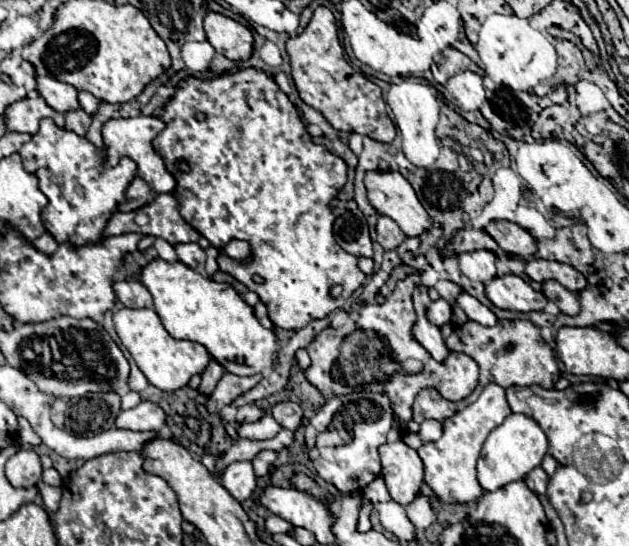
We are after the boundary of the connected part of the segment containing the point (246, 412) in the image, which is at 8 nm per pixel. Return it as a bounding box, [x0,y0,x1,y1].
[236,404,264,424]

